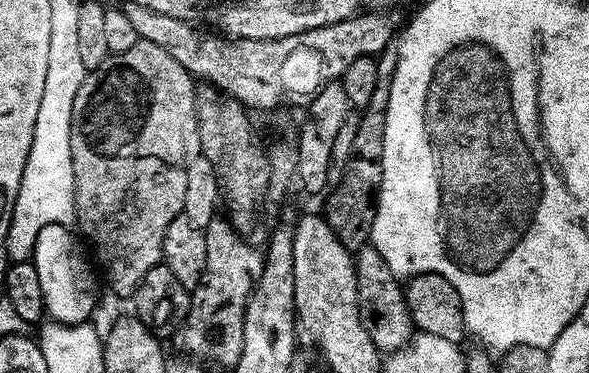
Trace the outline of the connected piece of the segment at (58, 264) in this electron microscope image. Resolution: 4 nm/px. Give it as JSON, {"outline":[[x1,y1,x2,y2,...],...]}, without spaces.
{"outline":[[67,225,43,227,43,231,39,231,35,239,31,260,35,271,39,271,39,287,43,287,46,314,61,325,86,324,92,318,89,316,97,305,99,277,95,272,94,262,86,246,79,240,78,234]]}

